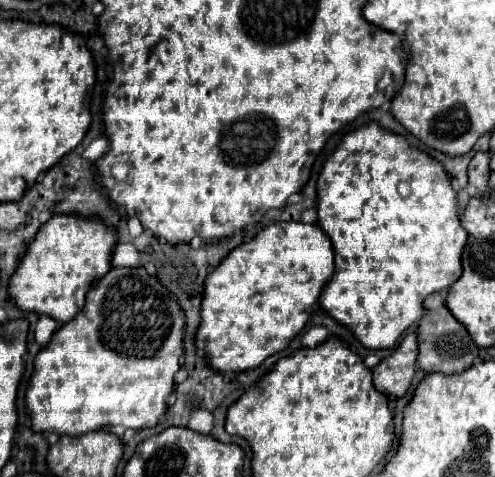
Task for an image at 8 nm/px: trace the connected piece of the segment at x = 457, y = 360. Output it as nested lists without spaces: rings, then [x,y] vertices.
[[[435,292],[427,296],[425,300],[427,312],[419,322],[419,368],[425,372],[443,372],[443,374],[455,374],[467,370],[479,356],[477,344],[471,340],[469,332],[461,322],[455,320],[455,316],[449,312],[443,294]]]

